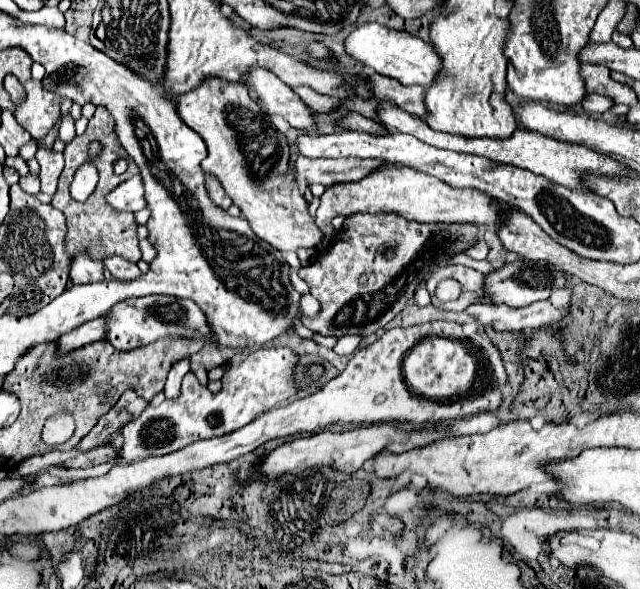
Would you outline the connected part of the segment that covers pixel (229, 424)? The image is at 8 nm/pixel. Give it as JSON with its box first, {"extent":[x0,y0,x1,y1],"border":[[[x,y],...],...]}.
{"extent":[50,348,300,478],"border":[[[260,348],[248,354],[240,364],[232,366],[222,376],[220,392],[210,392],[206,386],[198,382],[192,372],[186,372],[182,378],[182,388],[176,398],[164,400],[160,406],[148,406],[140,416],[130,420],[130,424],[122,426],[122,446],[118,456],[110,462],[98,466],[82,468],[82,470],[50,470],[56,478],[98,477],[108,473],[114,464],[144,460],[146,456],[166,456],[176,452],[192,442],[224,436],[234,432],[246,424],[250,424],[262,412],[268,412],[276,404],[284,404],[298,392],[298,384],[294,382],[294,372],[300,356],[292,348]]]}

